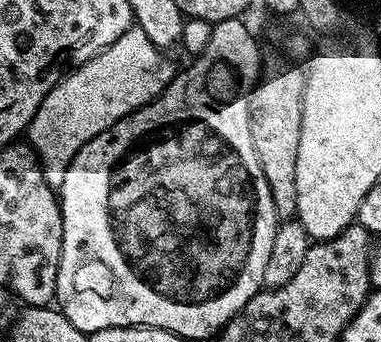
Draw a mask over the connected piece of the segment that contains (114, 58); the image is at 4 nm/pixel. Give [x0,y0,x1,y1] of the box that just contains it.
[27,28,175,187]

